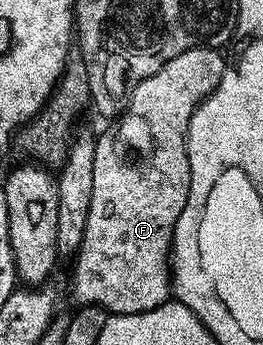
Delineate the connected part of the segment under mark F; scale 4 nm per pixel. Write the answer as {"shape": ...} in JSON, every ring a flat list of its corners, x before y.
{"shape":[[205,44,174,56,174,60,134,88,132,99,119,115,120,123,96,138,94,192,90,196,86,232,74,258,76,275,72,278,81,303,99,306,109,315,119,315,145,313,169,301,172,233,188,203,192,179,186,145,188,125,200,103,220,88,226,65,226,58,220,54,223,53,219,49]]}

